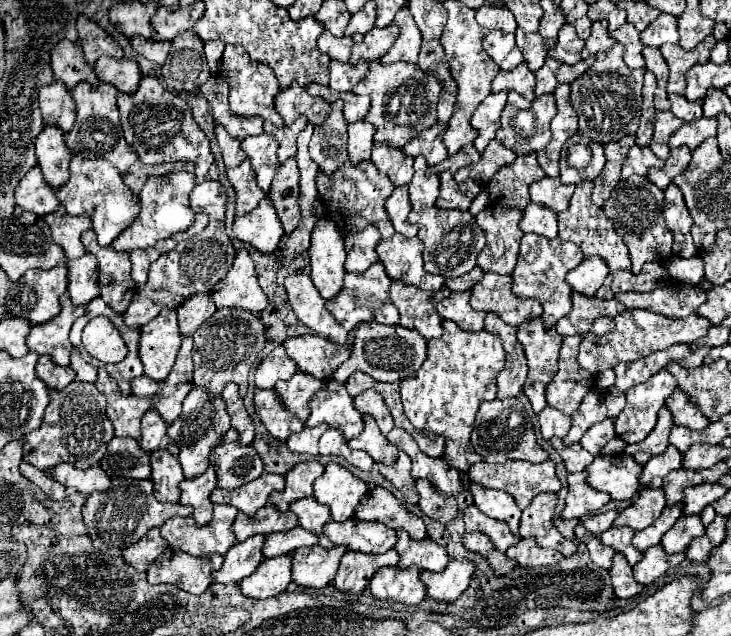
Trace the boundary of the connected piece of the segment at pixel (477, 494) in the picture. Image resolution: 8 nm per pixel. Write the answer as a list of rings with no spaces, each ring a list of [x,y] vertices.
[[[471,482],[471,494],[473,494],[473,500],[475,500],[475,506],[487,514],[489,518],[495,518],[495,520],[503,520],[509,530],[519,536],[519,518],[521,518],[521,510],[517,508],[515,500],[507,494],[507,492],[501,492],[501,490],[489,490],[489,488],[483,488],[475,482]]]

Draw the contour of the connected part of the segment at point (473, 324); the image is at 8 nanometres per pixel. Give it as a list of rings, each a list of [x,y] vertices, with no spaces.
[[[453,292],[449,298],[437,304],[437,312],[441,318],[455,322],[465,332],[481,332],[483,330],[483,312],[475,312],[469,306],[469,292]]]

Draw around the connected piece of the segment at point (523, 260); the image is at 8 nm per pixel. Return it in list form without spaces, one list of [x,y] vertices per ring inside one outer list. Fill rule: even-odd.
[[[525,234],[521,240],[521,252],[517,258],[517,266],[511,274],[511,290],[517,298],[535,298],[543,306],[543,324],[545,328],[553,328],[559,318],[563,318],[571,310],[571,286],[565,282],[565,274],[579,266],[583,260],[583,252],[575,242],[565,242],[561,238],[545,238],[535,234]]]

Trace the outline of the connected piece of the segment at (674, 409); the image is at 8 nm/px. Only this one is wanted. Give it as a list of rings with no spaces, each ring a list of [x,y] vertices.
[[[675,388],[673,394],[665,400],[665,406],[669,408],[677,426],[687,426],[691,430],[705,430],[709,426],[709,420],[699,412],[699,408],[691,406],[687,396],[683,396],[679,388]]]

